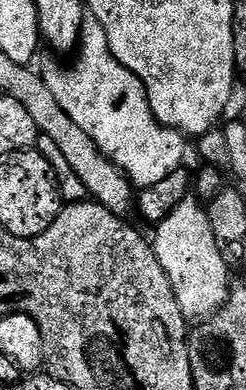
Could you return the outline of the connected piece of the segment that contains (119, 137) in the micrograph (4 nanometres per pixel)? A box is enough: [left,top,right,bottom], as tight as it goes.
[44,20,186,187]

